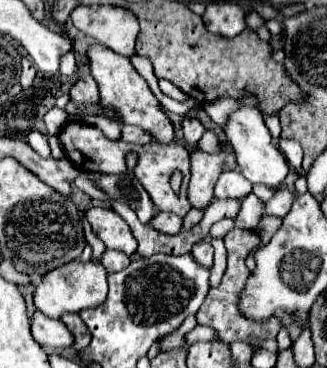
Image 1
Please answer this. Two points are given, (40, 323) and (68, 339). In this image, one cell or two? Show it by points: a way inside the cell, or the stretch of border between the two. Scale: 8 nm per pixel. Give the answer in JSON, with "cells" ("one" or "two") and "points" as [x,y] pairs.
{"cells":"one","points":[[55,331]]}

